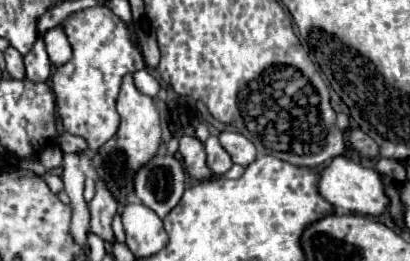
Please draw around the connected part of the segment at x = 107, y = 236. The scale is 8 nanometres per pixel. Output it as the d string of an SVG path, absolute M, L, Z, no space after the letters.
M101 180L97 182L97 192L89 204L89 212L91 212L91 232L95 232L105 242L113 244L115 236L111 230L111 222L117 214L117 202L113 200L113 196L109 194Z

